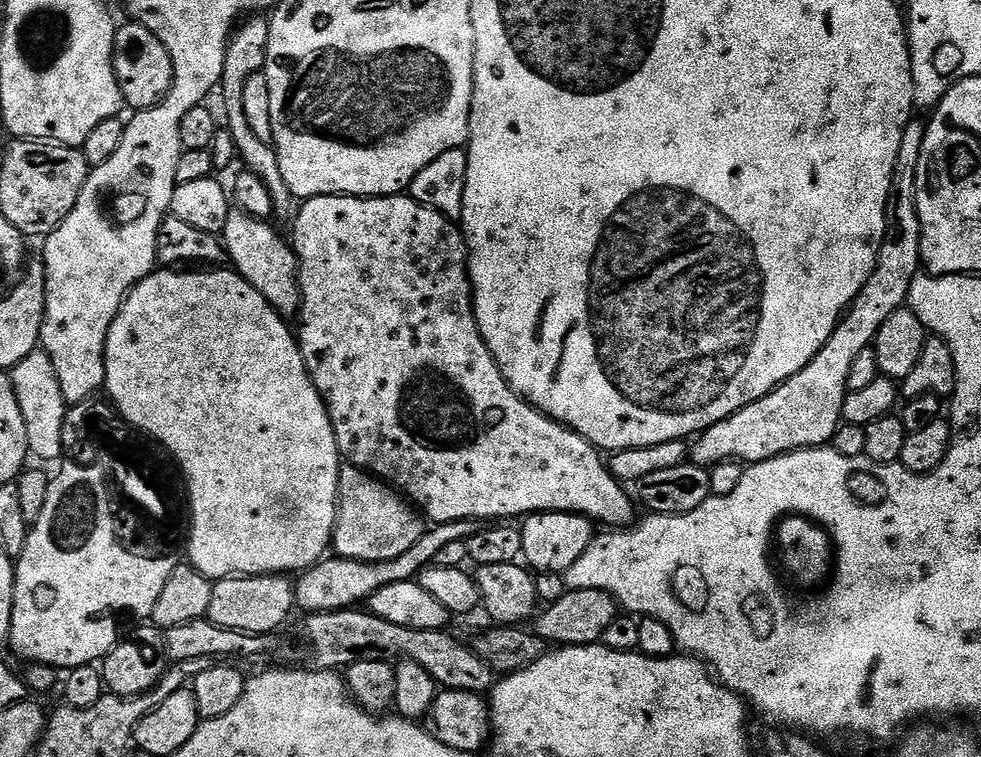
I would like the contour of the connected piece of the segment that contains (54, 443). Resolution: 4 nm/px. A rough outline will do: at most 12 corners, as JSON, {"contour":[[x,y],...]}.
{"contour":[[32,352],[9,371],[29,453],[63,457],[68,405],[48,356]]}

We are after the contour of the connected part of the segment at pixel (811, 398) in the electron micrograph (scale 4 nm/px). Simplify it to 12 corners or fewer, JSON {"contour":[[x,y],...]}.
{"contour":[[925,121],[902,134],[874,274],[798,374],[690,448],[745,465],[819,448],[921,271]]}

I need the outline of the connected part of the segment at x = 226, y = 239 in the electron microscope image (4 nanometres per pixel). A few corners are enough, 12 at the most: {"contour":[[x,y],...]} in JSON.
{"contour":[[229,211],[231,267],[275,312],[300,311],[291,243],[267,220]]}

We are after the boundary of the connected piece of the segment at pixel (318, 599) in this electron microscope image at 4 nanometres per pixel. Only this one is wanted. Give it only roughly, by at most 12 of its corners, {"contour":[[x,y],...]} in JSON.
{"contour":[[479,520],[429,527],[382,562],[319,560],[295,577],[301,613],[363,605],[390,582],[416,580]]}

